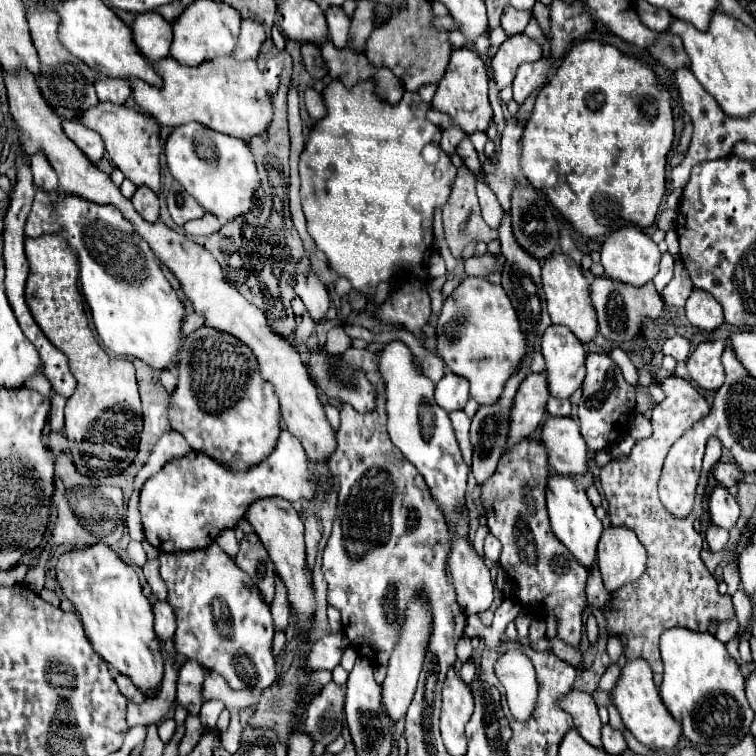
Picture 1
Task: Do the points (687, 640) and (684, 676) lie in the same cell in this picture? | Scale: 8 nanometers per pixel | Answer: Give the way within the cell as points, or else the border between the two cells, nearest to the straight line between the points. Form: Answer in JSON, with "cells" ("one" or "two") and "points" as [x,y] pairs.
{"cells":"one","points":[[682,672]]}

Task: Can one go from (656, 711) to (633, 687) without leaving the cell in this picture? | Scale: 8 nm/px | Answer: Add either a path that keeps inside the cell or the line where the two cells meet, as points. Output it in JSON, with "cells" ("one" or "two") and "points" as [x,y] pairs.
{"cells":"one","points":[[647,699]]}

